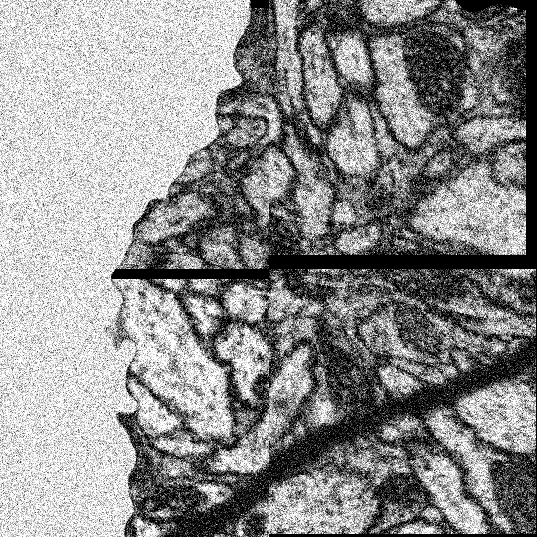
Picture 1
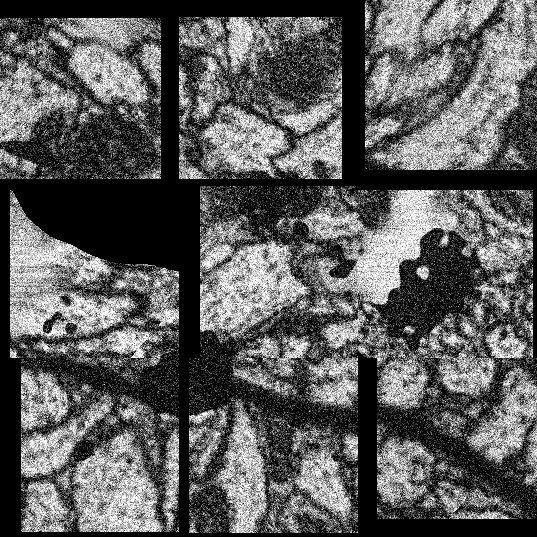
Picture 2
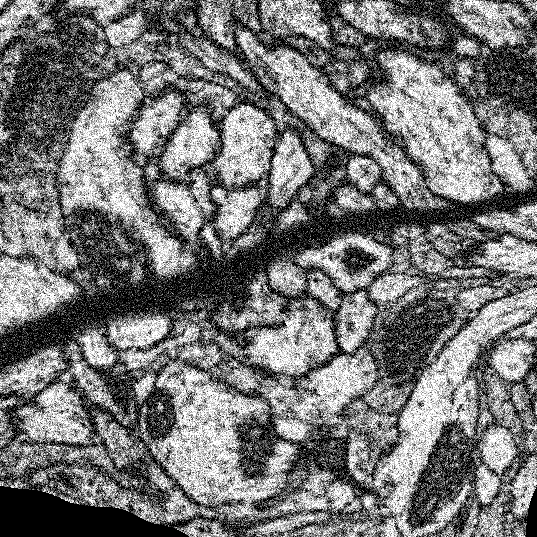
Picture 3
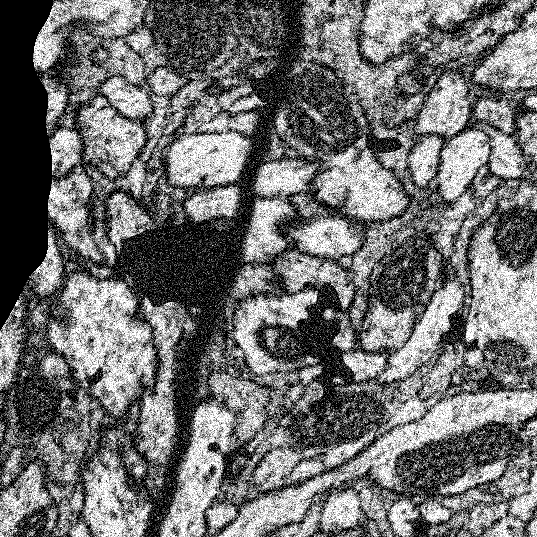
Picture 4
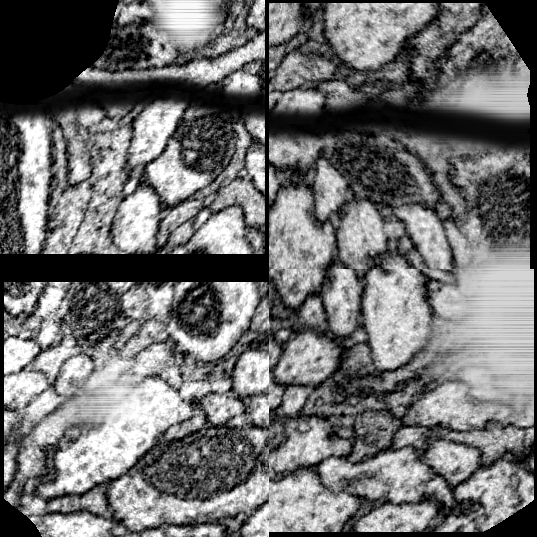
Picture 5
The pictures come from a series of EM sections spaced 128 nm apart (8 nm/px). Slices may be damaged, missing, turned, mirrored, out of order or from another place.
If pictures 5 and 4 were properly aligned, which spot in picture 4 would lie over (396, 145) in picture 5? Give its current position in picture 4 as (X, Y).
(341, 88)

